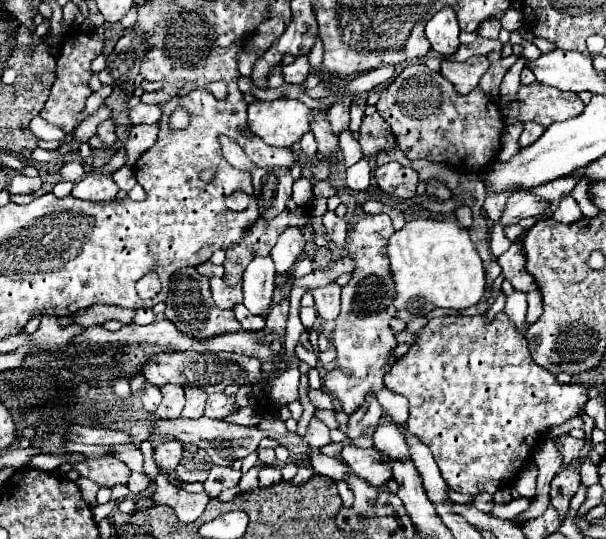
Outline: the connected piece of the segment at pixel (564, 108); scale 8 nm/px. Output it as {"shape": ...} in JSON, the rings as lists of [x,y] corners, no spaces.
{"shape":[[[537,81],[521,87],[517,99],[521,101],[519,119],[523,123],[535,121],[545,127],[557,121],[567,121],[571,117],[577,117],[585,109],[585,103],[575,93],[563,93],[555,87],[541,85]]]}

